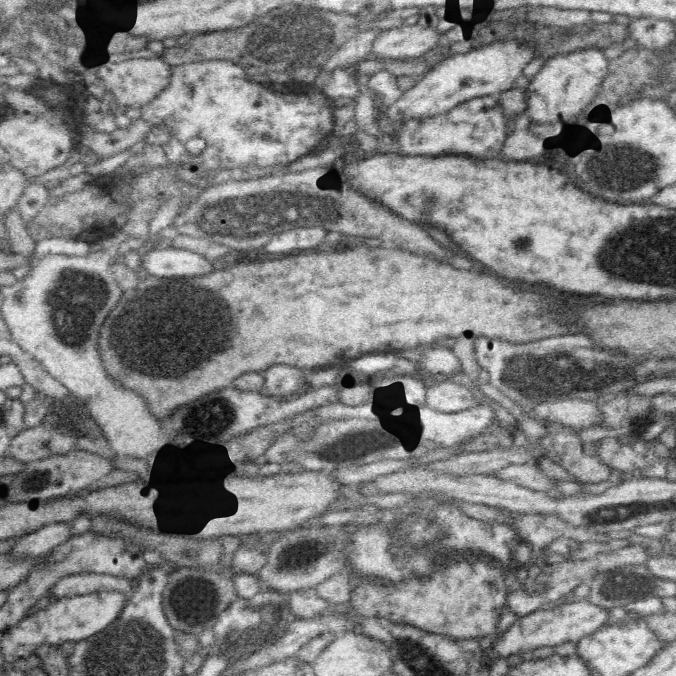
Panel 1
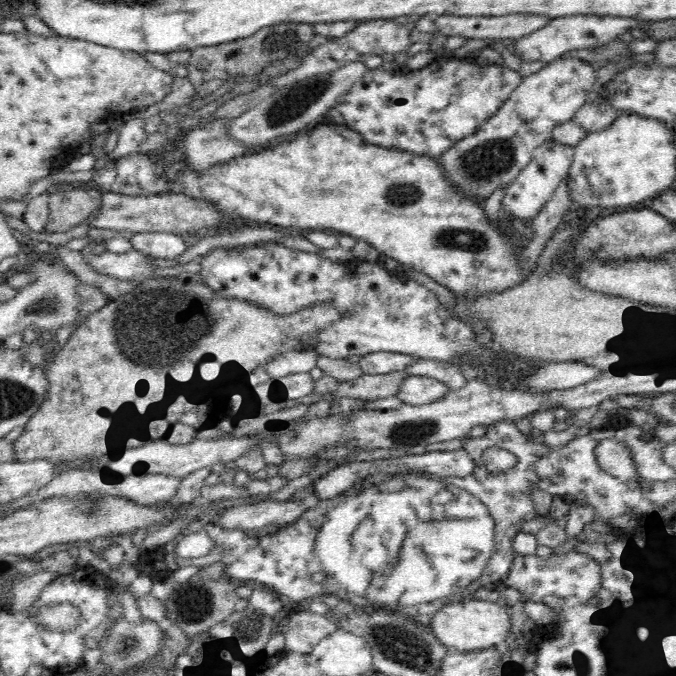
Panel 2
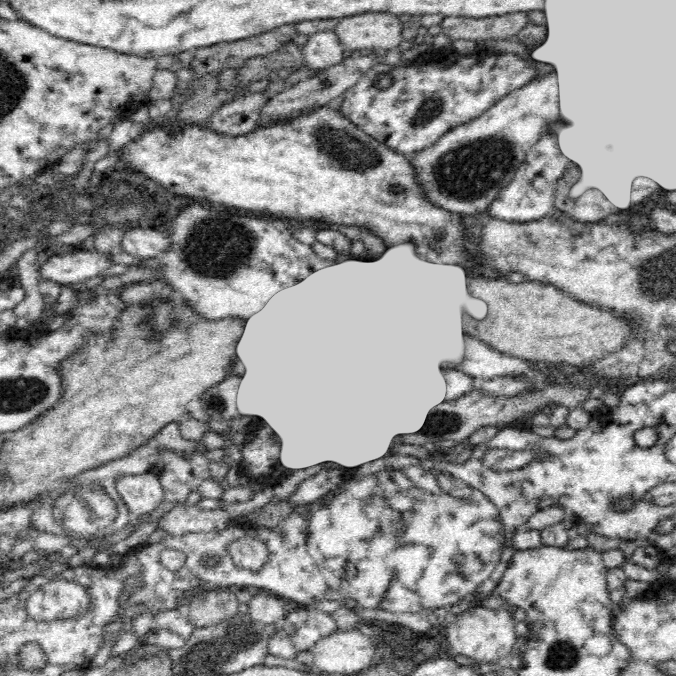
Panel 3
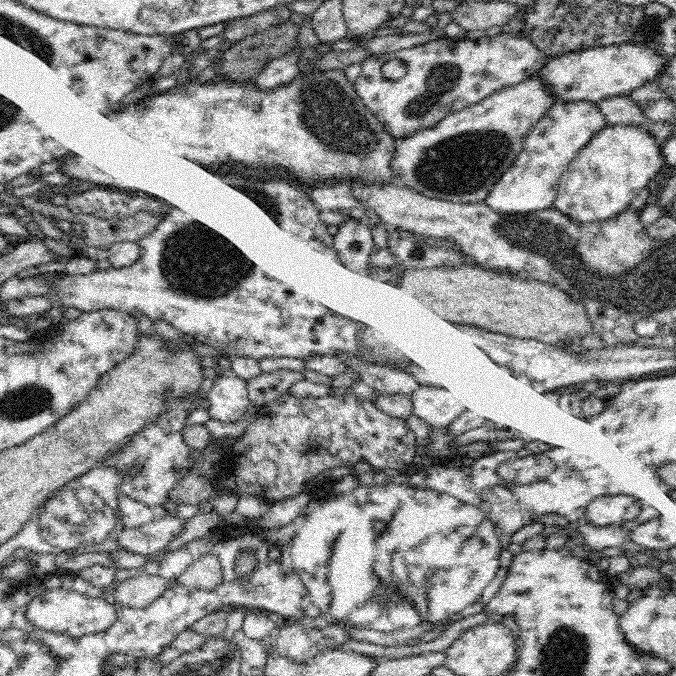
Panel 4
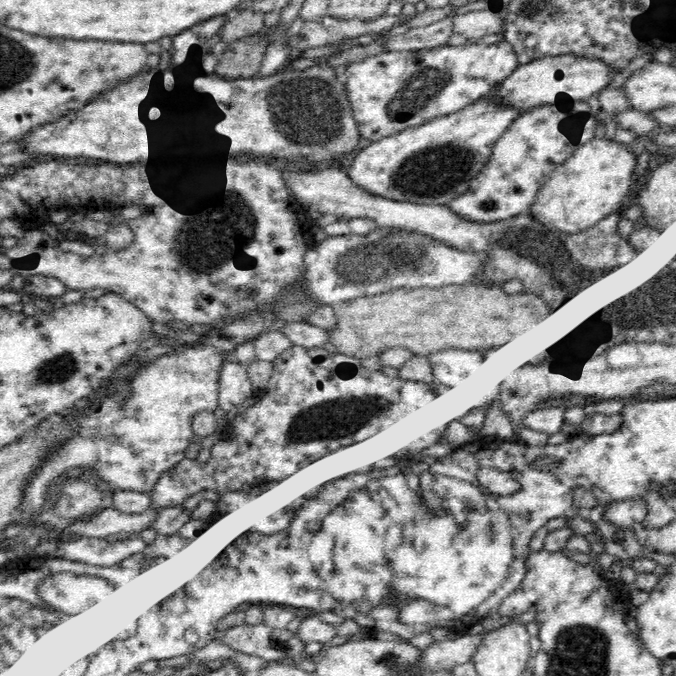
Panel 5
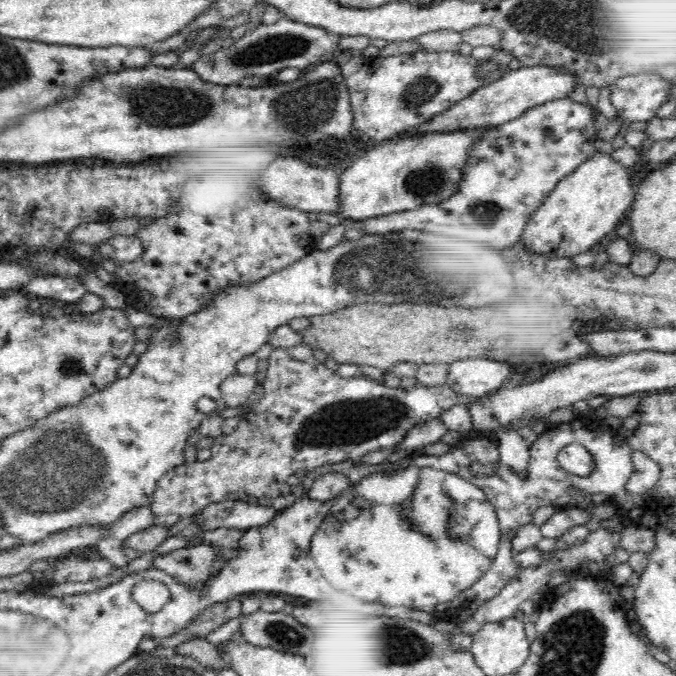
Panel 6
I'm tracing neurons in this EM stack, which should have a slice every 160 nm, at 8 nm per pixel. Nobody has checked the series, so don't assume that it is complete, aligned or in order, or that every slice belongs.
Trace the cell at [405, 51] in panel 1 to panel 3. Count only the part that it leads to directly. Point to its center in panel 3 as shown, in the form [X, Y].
[364, 34]

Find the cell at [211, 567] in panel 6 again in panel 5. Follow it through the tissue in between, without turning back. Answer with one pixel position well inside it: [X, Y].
[92, 551]

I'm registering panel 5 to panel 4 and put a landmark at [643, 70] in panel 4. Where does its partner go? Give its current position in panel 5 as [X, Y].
[629, 78]

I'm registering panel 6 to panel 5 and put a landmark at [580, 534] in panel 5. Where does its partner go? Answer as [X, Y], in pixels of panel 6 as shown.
[573, 525]

